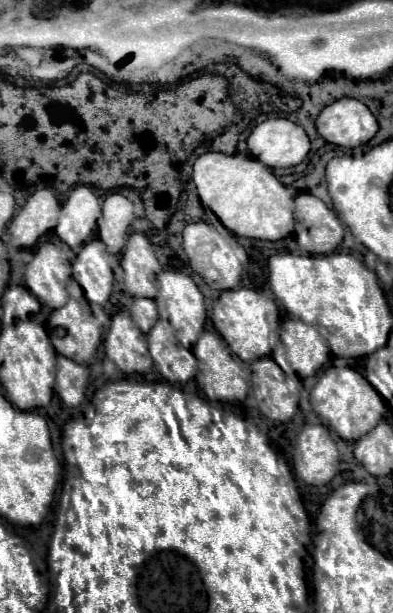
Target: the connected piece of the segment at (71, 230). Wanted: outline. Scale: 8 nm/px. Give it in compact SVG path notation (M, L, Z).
M78 185L72 189L60 211L56 235L66 245L78 247L92 235L98 217L100 217L98 197L92 193L90 187Z

